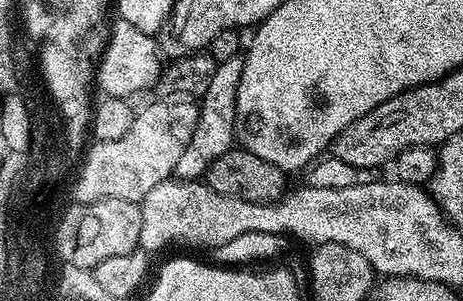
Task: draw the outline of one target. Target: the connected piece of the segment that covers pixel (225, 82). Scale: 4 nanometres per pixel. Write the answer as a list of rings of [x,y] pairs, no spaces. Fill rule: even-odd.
[[[241,55],[217,63],[208,88],[199,101],[196,129],[192,132],[192,139],[188,142],[188,147],[180,156],[179,163],[174,169],[173,175],[179,181],[203,179],[212,162],[218,160],[226,151],[233,149],[237,135],[235,128],[236,92],[240,86],[242,72],[243,57]]]

